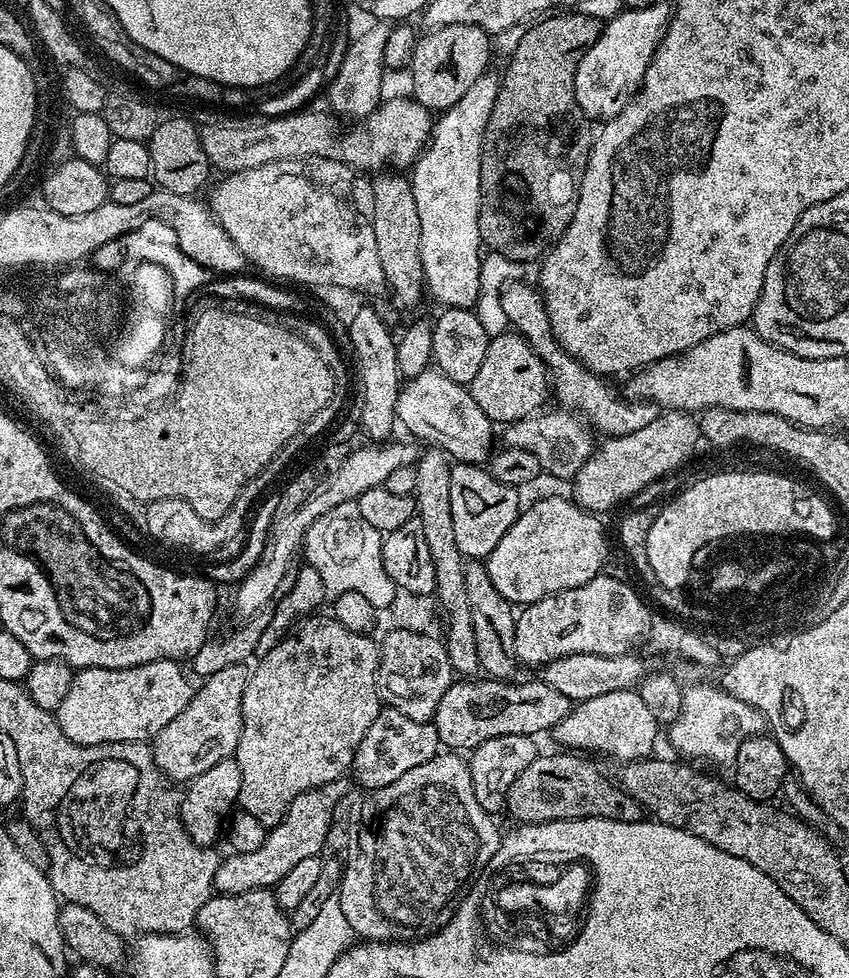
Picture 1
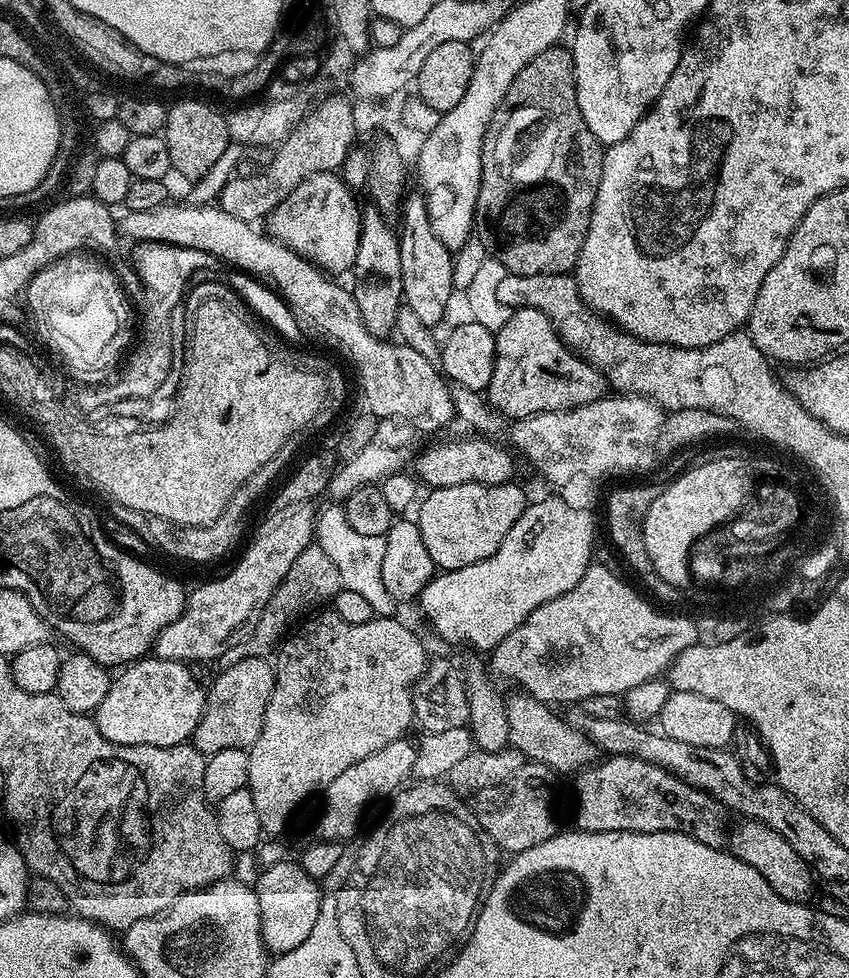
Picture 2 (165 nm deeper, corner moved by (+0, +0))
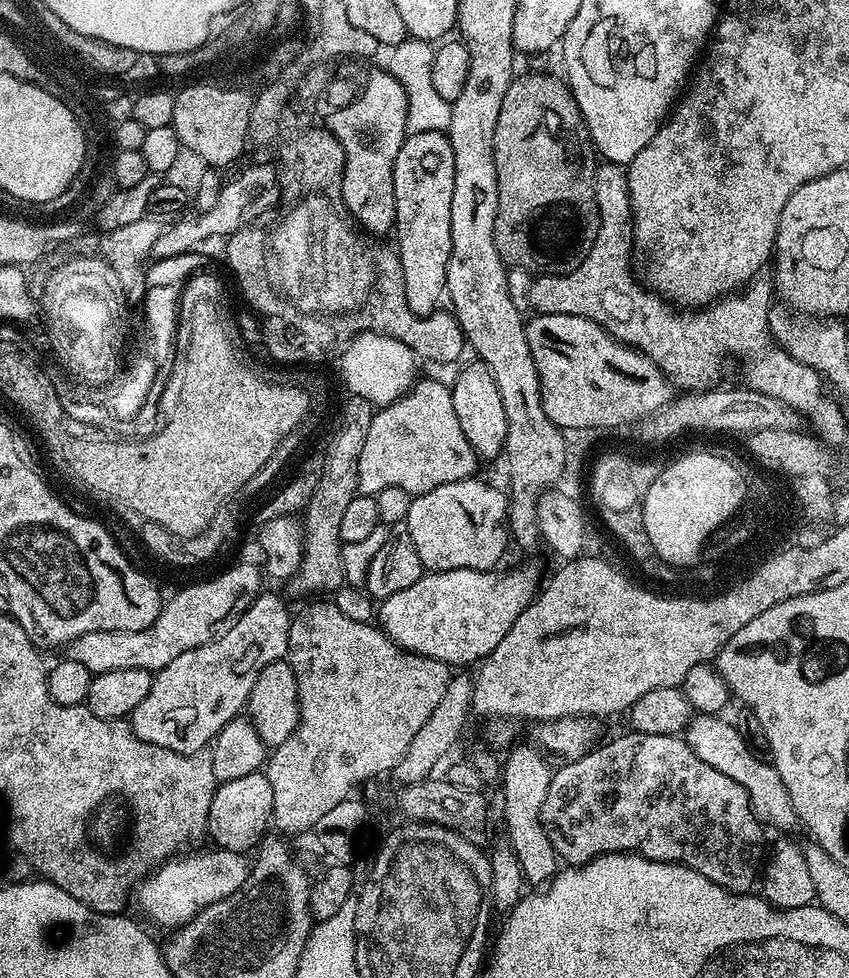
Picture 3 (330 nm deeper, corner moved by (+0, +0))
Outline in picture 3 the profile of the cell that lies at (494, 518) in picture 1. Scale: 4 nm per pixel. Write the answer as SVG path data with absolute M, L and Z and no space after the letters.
M480 478L459 480L458 482L446 482L446 486L438 486L429 492L413 495L410 502L410 514L406 521L406 535L410 542L414 542L414 550L418 550L418 558L422 558L422 566L428 572L445 572L446 570L478 570L486 572L497 567L496 564L504 556L508 544L510 548L510 533L508 530L508 496L500 493L492 484L483 484Z

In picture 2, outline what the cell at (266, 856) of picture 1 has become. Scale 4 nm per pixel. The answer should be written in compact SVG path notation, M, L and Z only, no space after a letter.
M401 738L390 742L390 746L382 746L382 750L374 750L374 754L366 754L362 762L354 762L350 770L338 774L334 782L325 788L322 793L324 809L320 812L320 821L316 828L319 839L345 842L360 828L368 807L375 800L391 797L405 787L406 781L412 776L412 767L416 761L417 745L408 741L408 738Z

